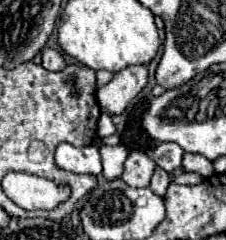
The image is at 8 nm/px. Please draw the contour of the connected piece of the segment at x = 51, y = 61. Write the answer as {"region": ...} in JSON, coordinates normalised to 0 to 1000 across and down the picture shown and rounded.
{"region":[[[190,200],[181,233],[190,233],[181,275],[190,275],[199,292],[217,292],[217,300],[261,300],[261,292],[279,292],[279,283],[288,283],[288,250],[279,250],[279,233],[270,233],[252,208]]]}

